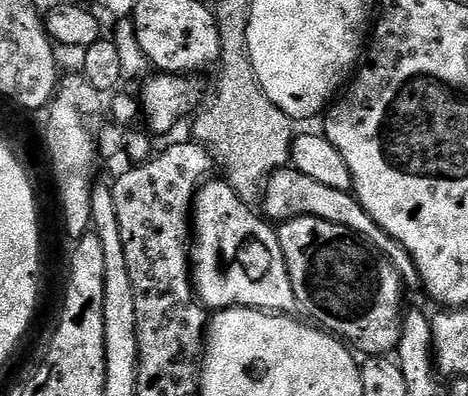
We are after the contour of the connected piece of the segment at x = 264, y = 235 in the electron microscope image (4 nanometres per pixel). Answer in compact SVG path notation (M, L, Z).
M227 181L212 182L205 182L197 191L190 220L190 227L194 232L190 243L192 285L196 289L197 299L213 312L224 311L227 307L252 307L256 311L269 313L295 312L298 304L294 297L290 273L286 269L286 261L282 257L277 228L259 214L256 216L257 212L237 197Z

